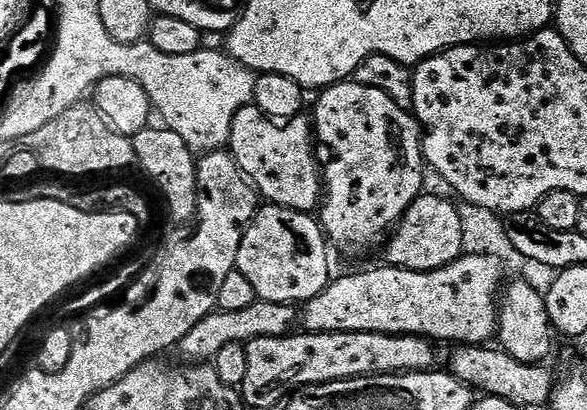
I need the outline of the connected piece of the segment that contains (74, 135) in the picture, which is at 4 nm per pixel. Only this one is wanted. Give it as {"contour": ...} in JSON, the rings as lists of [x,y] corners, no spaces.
{"contour":[[[78,104],[67,108],[63,116],[55,116],[51,124],[30,130],[29,150],[37,150],[37,158],[45,162],[54,175],[109,174],[112,170],[125,170],[136,163],[132,138],[124,138],[107,124],[105,117],[92,104]]]}

